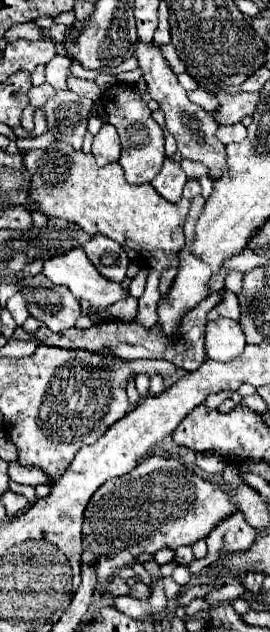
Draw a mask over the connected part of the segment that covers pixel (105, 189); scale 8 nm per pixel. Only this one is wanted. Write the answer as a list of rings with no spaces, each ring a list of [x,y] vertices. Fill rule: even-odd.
[[[55,141],[47,149],[33,149],[25,153],[25,165],[31,169],[31,201],[37,203],[39,211],[47,217],[59,217],[71,223],[77,223],[85,233],[105,233],[121,243],[129,255],[129,259],[141,267],[163,271],[167,267],[177,267],[177,253],[185,247],[183,223],[189,211],[189,199],[181,197],[177,203],[163,199],[151,185],[131,185],[123,177],[123,169],[119,163],[109,163],[99,167],[91,153],[75,151],[65,141]]]

